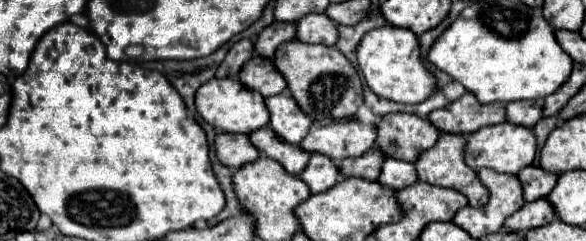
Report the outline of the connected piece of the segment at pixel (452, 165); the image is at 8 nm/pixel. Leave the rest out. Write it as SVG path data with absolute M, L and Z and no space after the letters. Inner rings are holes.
M442 133L438 143L418 157L418 161L416 161L418 179L426 181L426 183L432 183L432 185L456 189L456 191L460 191L468 197L470 207L482 207L488 199L488 191L486 191L484 183L478 181L478 173L474 173L470 167L466 167L466 161L462 159L462 149L464 147L466 147L466 137L464 135L446 135L446 133Z

